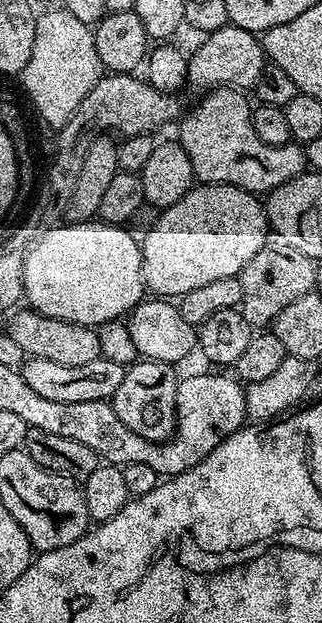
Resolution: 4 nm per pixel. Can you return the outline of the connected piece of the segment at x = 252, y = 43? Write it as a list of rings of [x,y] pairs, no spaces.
[[[227,24],[216,32],[201,39],[202,46],[189,55],[186,63],[186,77],[189,85],[194,85],[198,92],[209,92],[220,86],[237,88],[243,92],[257,87],[260,76],[266,71],[268,59],[262,48],[259,35],[253,30],[245,30],[233,24]]]

